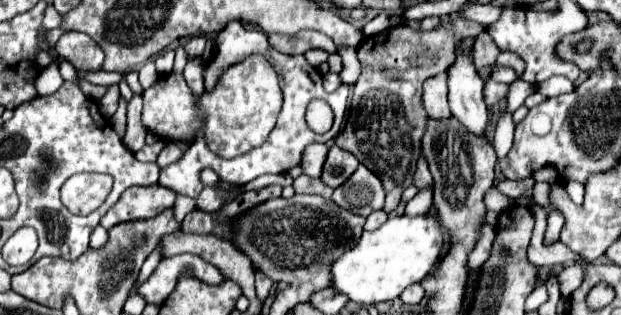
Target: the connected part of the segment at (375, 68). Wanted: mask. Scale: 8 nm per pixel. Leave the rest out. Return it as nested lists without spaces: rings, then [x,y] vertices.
[[[442,19],[440,25],[434,27],[432,31],[422,33],[422,31],[410,29],[408,25],[398,25],[398,27],[386,29],[378,35],[366,37],[358,45],[358,59],[362,63],[362,75],[360,75],[358,83],[354,85],[348,121],[346,121],[344,129],[338,133],[336,141],[346,141],[346,151],[354,153],[362,165],[366,165],[368,169],[372,169],[372,173],[376,173],[376,177],[380,177],[380,181],[384,183],[384,189],[386,189],[386,205],[384,205],[386,213],[390,213],[398,207],[402,191],[412,185],[416,161],[420,159],[420,141],[422,141],[422,135],[426,129],[426,119],[428,119],[428,115],[422,111],[424,107],[420,103],[422,83],[428,77],[432,77],[440,71],[446,71],[452,65],[452,61],[456,59],[454,47],[460,39],[476,37],[482,31],[484,31],[484,27],[480,23],[472,23],[466,19]]]

